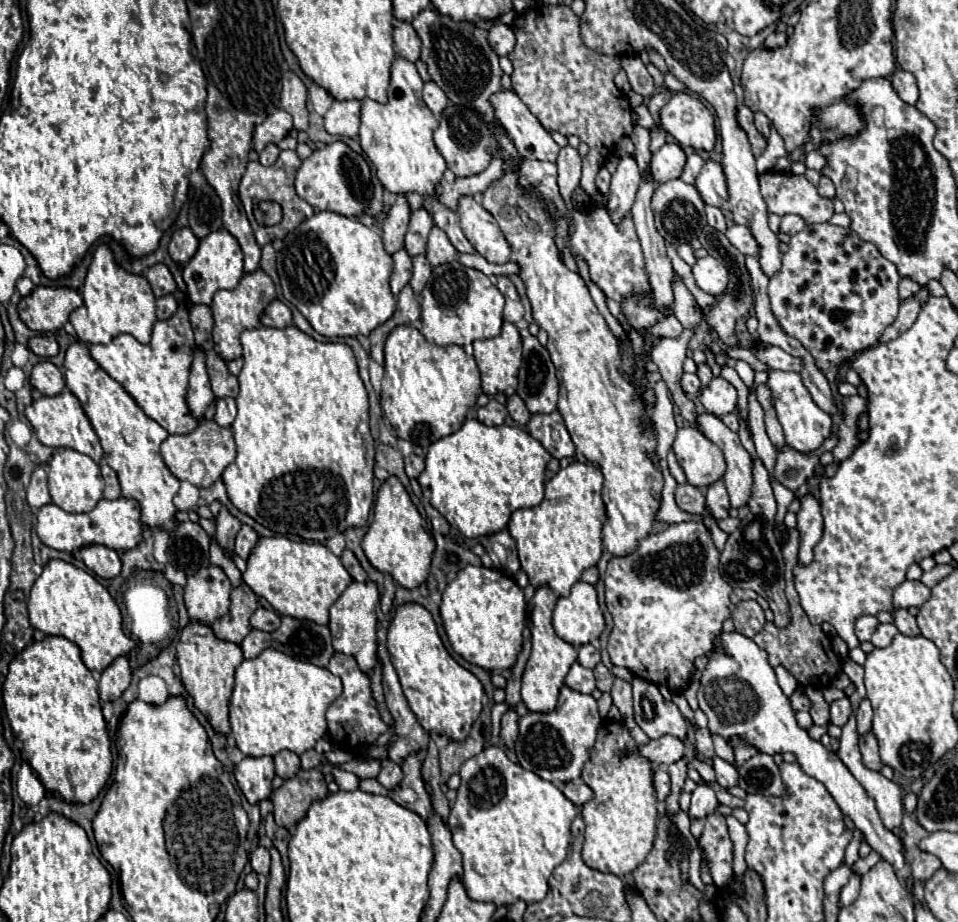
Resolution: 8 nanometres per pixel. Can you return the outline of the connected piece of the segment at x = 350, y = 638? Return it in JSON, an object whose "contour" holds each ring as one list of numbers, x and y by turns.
{"contour":[[351,581,351,585,341,593,341,597,329,609,329,629,333,635,333,647,339,653,355,655,363,671,371,671,377,663,377,615,375,607,379,605,379,587,375,581]]}

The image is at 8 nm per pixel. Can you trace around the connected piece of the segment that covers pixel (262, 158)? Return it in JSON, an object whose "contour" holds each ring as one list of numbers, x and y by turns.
{"contour":[[271,143,271,145,267,145,267,147,259,153,259,163,263,163,265,167,269,167,271,163,275,163,275,161,277,161,279,151,281,151,281,149,279,149,277,145,273,145,273,143]]}

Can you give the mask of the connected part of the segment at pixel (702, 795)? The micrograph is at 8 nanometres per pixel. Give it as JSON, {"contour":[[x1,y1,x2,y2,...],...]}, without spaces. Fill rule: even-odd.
{"contour":[[701,783,697,785,697,789,691,793,691,809,689,809,689,817,695,819,695,817,707,817,709,813,713,813,715,809,719,809,723,815,731,815,731,807,725,807,717,801,715,797,715,791]]}

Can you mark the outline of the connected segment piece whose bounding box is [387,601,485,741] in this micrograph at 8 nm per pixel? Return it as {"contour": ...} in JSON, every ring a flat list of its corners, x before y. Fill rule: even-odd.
{"contour":[[411,601,395,607,395,615,387,631,387,651,399,675,409,707,415,711,415,717,423,729,429,733,447,735,449,739,457,741,465,739,473,721,481,713,485,691,481,681,447,653,437,633,435,621,423,605]]}

